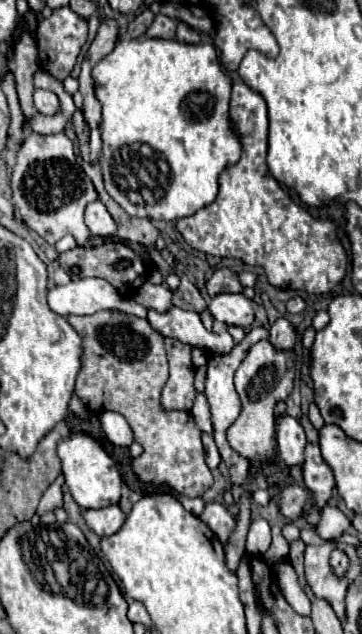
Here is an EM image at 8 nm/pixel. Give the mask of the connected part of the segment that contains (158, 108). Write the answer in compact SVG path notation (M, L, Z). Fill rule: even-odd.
M120 39L112 53L108 53L102 61L94 65L94 81L96 81L96 97L102 103L102 175L104 175L104 185L110 197L128 213L134 217L150 217L150 219L160 219L160 221L176 221L180 217L194 215L198 209L210 205L216 195L218 195L218 177L220 173L238 163L240 153L242 153L242 143L238 139L238 133L234 131L234 121L230 119L230 95L232 95L232 81L226 75L218 51L212 43L180 43L180 41L166 41L166 39Z

